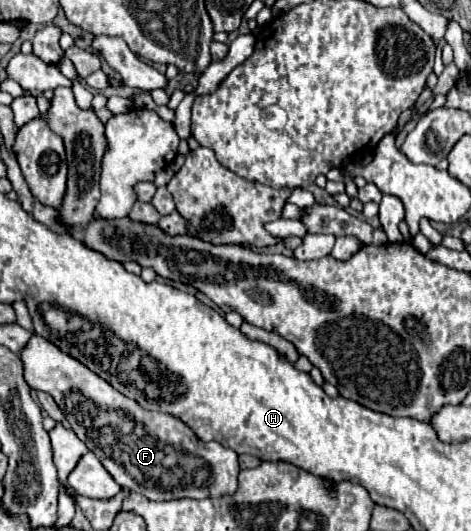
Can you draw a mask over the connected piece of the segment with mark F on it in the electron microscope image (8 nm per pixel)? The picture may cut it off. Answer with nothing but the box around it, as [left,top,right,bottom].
[21,335,241,501]

